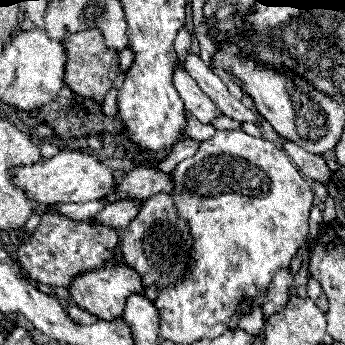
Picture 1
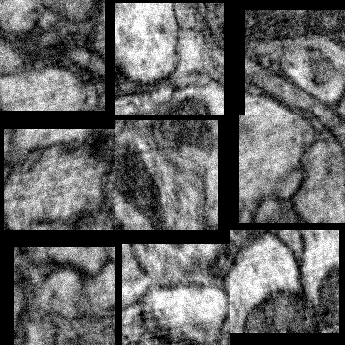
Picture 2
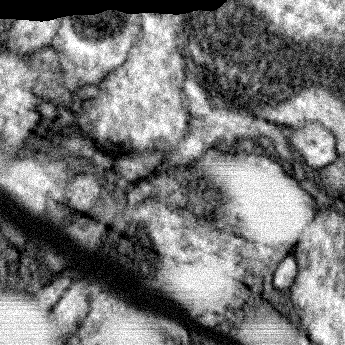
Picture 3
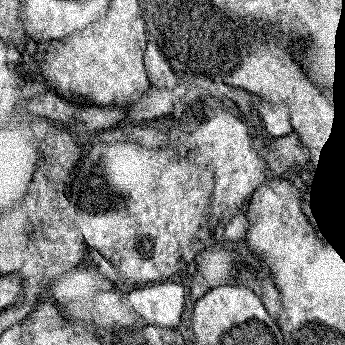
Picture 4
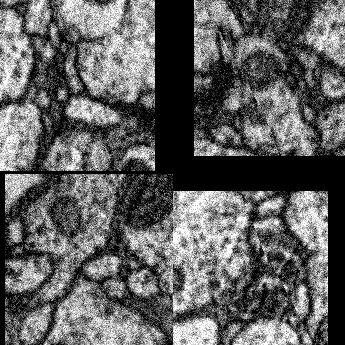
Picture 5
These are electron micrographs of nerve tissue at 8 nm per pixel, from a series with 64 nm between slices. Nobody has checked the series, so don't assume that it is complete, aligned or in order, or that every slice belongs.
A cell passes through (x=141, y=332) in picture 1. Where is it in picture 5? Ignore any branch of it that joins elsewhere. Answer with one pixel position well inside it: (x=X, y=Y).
(x=100, y=268)

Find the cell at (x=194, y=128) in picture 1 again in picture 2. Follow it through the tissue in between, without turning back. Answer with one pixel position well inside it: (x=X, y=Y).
(x=198, y=79)

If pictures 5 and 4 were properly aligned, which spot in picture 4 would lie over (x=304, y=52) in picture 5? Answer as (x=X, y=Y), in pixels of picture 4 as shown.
(x=243, y=91)

